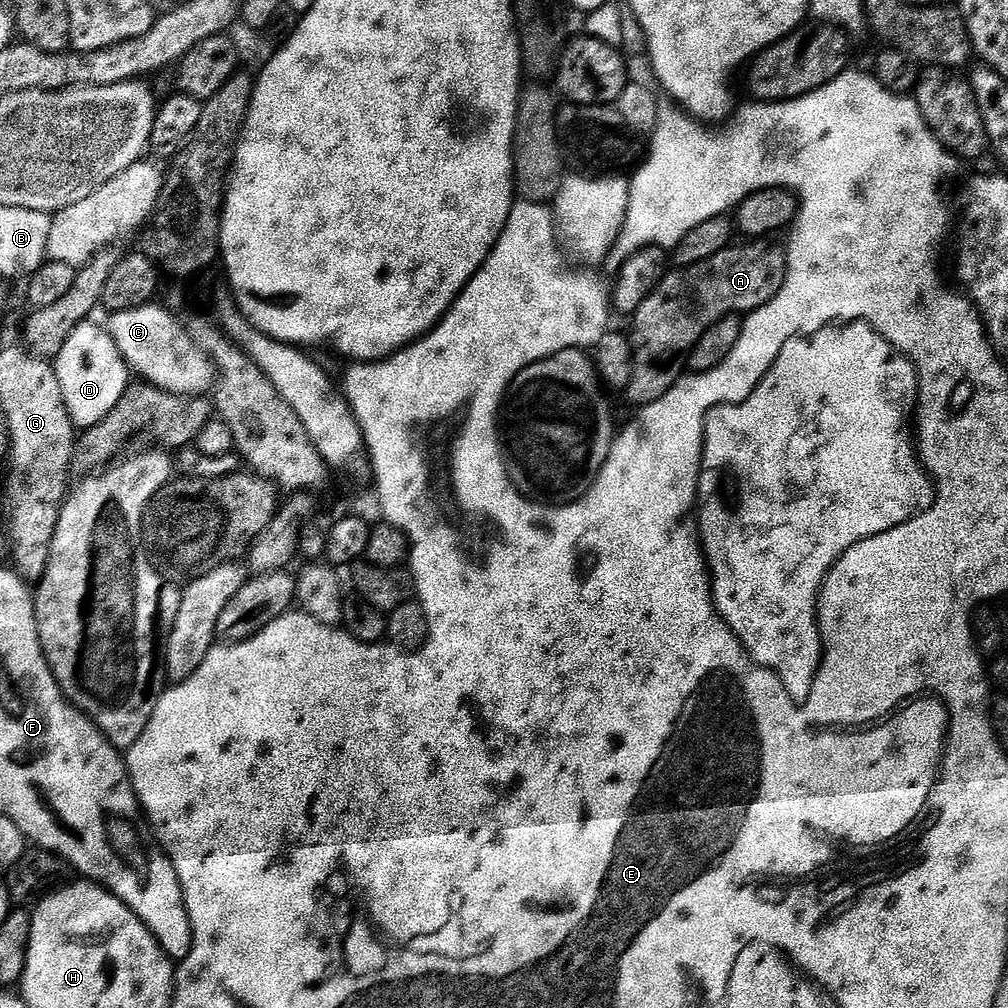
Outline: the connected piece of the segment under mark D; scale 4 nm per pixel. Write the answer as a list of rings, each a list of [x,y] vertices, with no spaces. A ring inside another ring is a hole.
[[[92,320],[80,323],[74,331],[67,336],[62,350],[54,358],[53,368],[56,377],[59,380],[59,389],[62,390],[63,402],[71,416],[72,423],[75,427],[82,430],[92,428],[98,422],[110,414],[110,410],[118,404],[122,394],[129,385],[130,372],[124,359],[115,346],[114,341],[101,327],[96,328]]]

